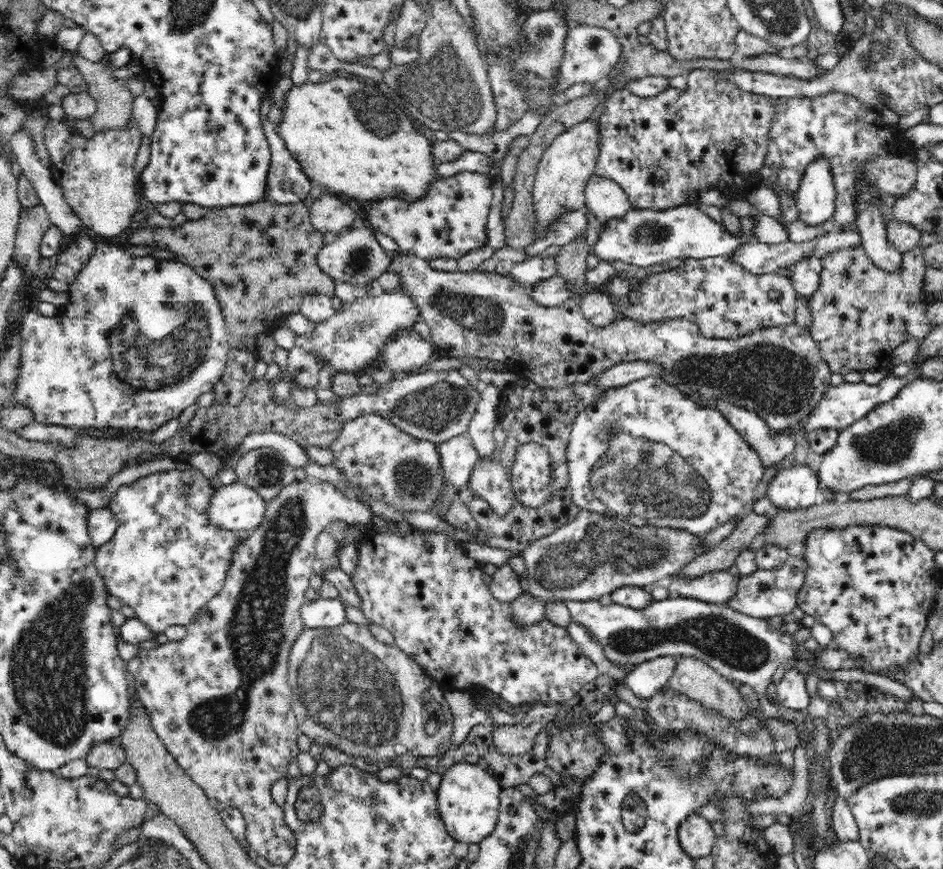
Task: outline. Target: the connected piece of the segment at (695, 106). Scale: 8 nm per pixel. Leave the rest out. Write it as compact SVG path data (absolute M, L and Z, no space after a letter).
M694 69L686 74L687 87L685 89L668 87L665 91L662 91L659 95L653 97L636 96L635 93L630 92L628 89L618 89L614 91L604 102L602 113L597 121L598 129L598 146L597 146L597 160L595 166L595 174L609 178L617 182L623 189L628 200L634 209L652 209L655 211L664 211L668 208L676 208L680 205L688 205L690 198L696 198L698 192L704 191L705 188L711 188L719 190L723 195L728 194L728 186L730 184L746 184L749 183L763 183L770 190L773 190L780 201L780 214L782 219L779 220L784 228L788 228L788 224L792 222L798 222L798 209L796 206L796 196L789 196L789 194L783 194L780 187L768 183L766 178L762 178L758 175L758 170L765 165L766 146L769 136L769 116L773 110L773 98L766 95L757 95L751 92L740 90L740 87L731 86L728 82L724 82L724 79L720 79L715 70L702 70Z

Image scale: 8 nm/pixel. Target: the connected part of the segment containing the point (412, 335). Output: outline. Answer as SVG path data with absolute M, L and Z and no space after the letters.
M415 330L403 332L384 348L381 365L394 375L418 373L430 362L434 351L434 345Z

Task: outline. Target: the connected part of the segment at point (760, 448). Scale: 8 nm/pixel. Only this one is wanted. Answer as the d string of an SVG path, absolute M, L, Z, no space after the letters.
M718 403L716 408L748 441L750 447L758 451L765 470L781 462L783 458L792 456L797 443L790 434L780 434L771 429L760 416L734 404Z

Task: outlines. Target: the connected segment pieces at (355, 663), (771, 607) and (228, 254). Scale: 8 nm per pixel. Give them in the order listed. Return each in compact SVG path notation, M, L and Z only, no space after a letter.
M346 622L332 628L306 628L297 636L296 642L292 644L289 652L290 674L296 678L297 670L297 689L295 690L296 705L293 709L300 732L310 737L313 744L320 745L328 749L336 749L336 752L343 752L346 756L356 756L356 760L365 760L376 764L377 762L388 762L397 756L406 753L416 754L418 757L438 758L444 754L450 746L450 736L453 730L453 714L449 707L446 697L443 695L441 686L431 679L427 673L423 672L419 664L412 660L410 656L403 653L395 645L388 645L379 642L367 626L357 623Z
M795 551L790 553L780 568L774 570L758 569L755 573L738 576L739 586L734 598L727 604L737 612L758 619L770 619L774 616L784 617L791 614L796 608L799 599L799 590L806 579L808 560L802 553Z
M266 200L266 202L258 202L247 205L236 205L230 207L210 207L208 212L204 214L198 220L187 220L184 224L177 227L147 227L134 231L126 242L126 246L154 246L158 250L164 250L176 254L176 262L184 263L186 267L192 267L192 270L196 271L196 274L200 275L200 278L206 279L208 283L212 285L215 292L215 297L221 304L221 311L223 312L225 323L228 332L228 345L230 351L228 352L227 368L225 369L224 375L221 377L220 382L213 388L213 392L216 393L216 403L226 404L228 406L238 406L242 404L245 395L244 389L248 384L253 382L253 373L255 372L255 363L257 360L256 349L257 349L257 338L259 334L265 333L274 320L282 319L286 315L293 314L300 311L300 302L306 294L323 293L331 295L335 292L335 283L331 276L328 276L319 267L317 256L320 248L325 245L324 236L326 234L316 230L311 223L311 217L309 216L309 208L306 208L303 201L288 204L278 204L272 200Z

